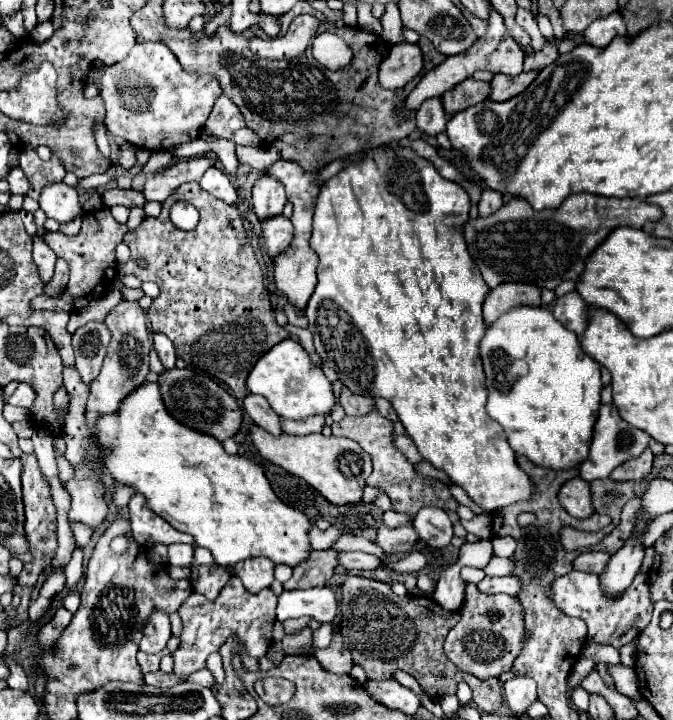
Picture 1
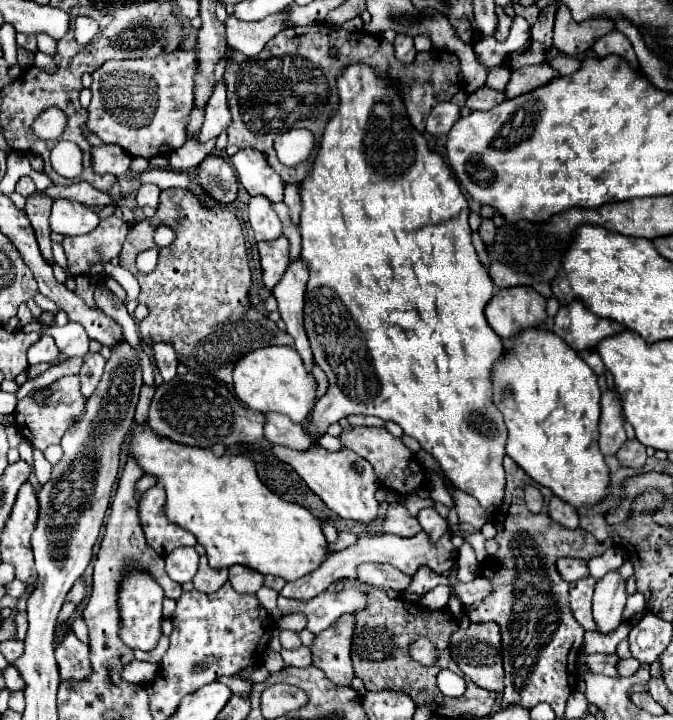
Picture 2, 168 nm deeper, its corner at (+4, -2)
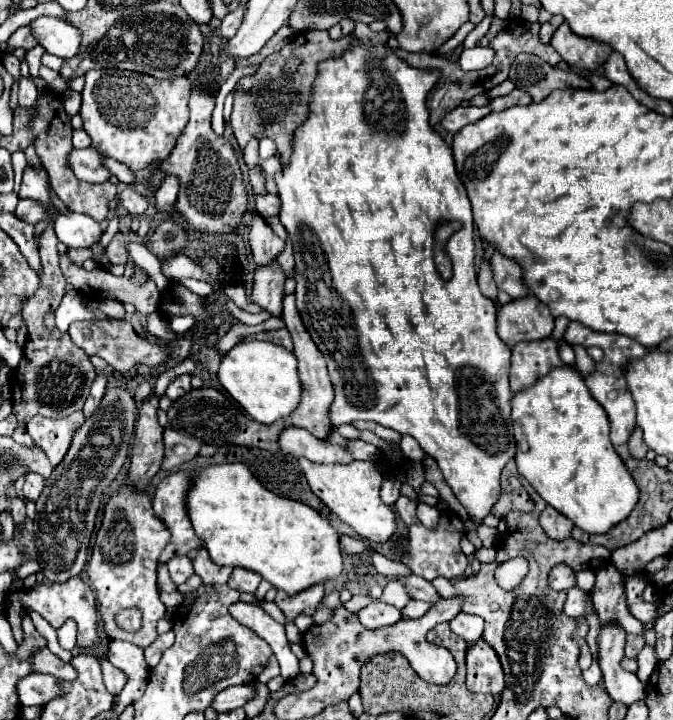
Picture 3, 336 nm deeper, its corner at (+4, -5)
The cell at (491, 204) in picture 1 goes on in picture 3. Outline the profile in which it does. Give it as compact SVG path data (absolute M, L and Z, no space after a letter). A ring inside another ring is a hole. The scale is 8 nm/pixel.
M494 253L490 263L492 263L492 273L494 273L496 287L500 291L506 291L514 299L522 298L529 294L522 281L522 271L516 265L516 261L504 259L500 253Z

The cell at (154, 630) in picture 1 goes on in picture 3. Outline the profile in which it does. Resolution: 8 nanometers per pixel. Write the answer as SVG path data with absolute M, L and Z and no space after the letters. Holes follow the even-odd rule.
M122 485L114 491L104 505L102 525L96 533L96 541L92 547L92 555L86 565L86 573L92 589L96 591L96 599L100 605L100 621L102 629L110 639L130 641L142 649L146 649L156 637L156 623L166 615L166 607L160 601L158 585L156 585L156 565L158 557L170 541L168 527L154 515L152 499L146 491L140 491L134 485ZM138 607L144 613L144 625L136 633L126 633L114 621L114 615L120 609Z

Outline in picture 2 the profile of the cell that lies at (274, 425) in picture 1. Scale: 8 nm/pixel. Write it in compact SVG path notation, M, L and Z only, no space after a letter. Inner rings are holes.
M268 412L264 414L264 418L266 418L264 438L270 444L288 446L292 450L304 450L314 444L314 440L308 438L308 434L304 434L302 424L294 424L290 418L284 418L282 414L276 412Z

